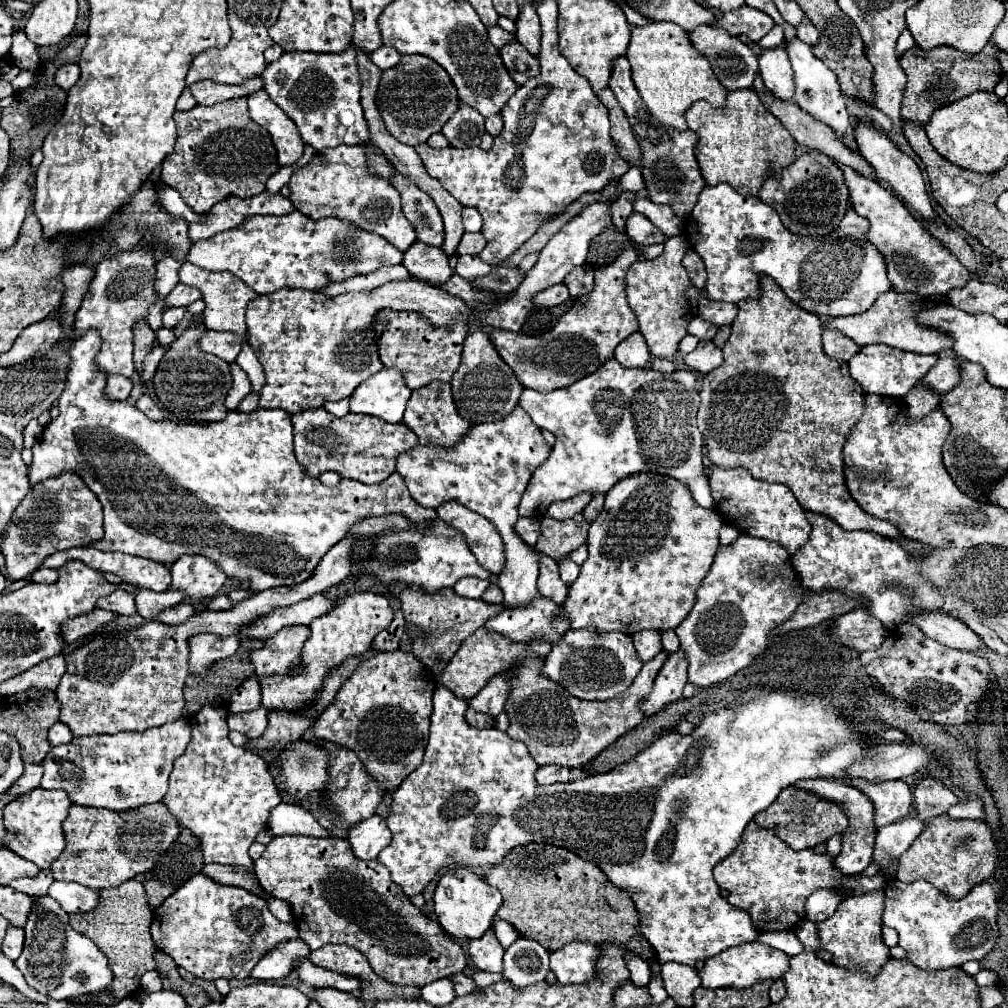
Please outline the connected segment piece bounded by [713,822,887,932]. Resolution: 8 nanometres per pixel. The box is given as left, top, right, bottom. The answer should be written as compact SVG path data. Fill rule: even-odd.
M757 822L747 826L735 852L717 864L713 874L715 882L723 890L729 890L727 900L737 908L747 910L757 930L763 932L791 930L795 922L801 922L805 918L805 898L817 888L845 888L853 890L853 894L863 894L871 890L883 890L887 884L881 874L859 880L839 874L829 854L815 854L811 848L797 852L777 838L773 830L761 828Z

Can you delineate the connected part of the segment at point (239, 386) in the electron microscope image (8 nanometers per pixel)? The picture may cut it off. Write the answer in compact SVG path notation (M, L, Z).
M235 362L229 364L229 366L231 366L231 376L233 376L233 386L231 386L229 394L227 394L225 406L227 406L229 410L235 410L235 408L239 406L239 402L251 392L251 382L249 382L247 374L245 374Z

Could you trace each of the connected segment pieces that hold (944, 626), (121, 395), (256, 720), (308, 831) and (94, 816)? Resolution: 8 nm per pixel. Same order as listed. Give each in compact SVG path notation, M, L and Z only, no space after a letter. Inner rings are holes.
M929 612L921 614L919 618L913 616L909 622L919 626L929 638L943 642L945 646L973 654L983 654L987 650L987 646L983 646L983 640L971 628L967 628L961 620L947 616L945 612Z
M111 374L111 376L107 378L105 394L107 394L111 400L125 400L125 398L129 398L131 388L133 388L133 380L131 380L131 378L121 376L121 374Z
M259 706L257 710L251 710L251 712L229 714L227 724L229 724L229 730L243 732L247 738L259 738L267 728L267 710Z
M279 804L269 814L269 828L275 836L301 834L301 836L329 836L331 832L323 828L317 818L299 804Z
M163 802L139 806L125 812L95 810L89 806L71 806L69 816L63 822L65 848L63 854L51 864L51 874L55 880L79 882L83 886L103 890L115 888L137 874L149 872L159 856L173 844L179 836L179 822L167 810Z

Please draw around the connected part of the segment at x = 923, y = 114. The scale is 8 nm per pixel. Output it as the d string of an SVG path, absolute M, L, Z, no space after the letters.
M987 42L979 54L963 54L961 50L951 50L951 46L937 46L935 50L919 50L919 46L913 46L907 54L903 54L903 58L899 58L901 68L907 74L907 86L901 100L901 118L919 122L923 126L929 122L933 110L945 104L951 104L979 90L993 92L995 84L1003 76L997 52L999 48L995 42Z

